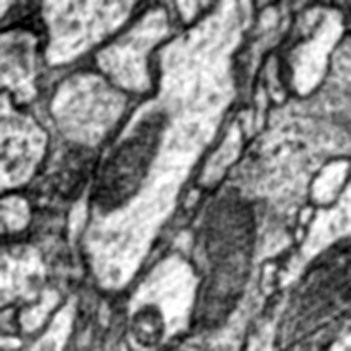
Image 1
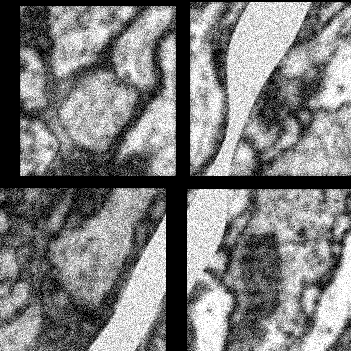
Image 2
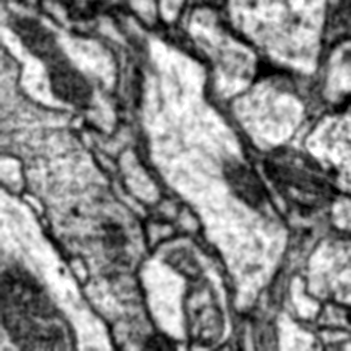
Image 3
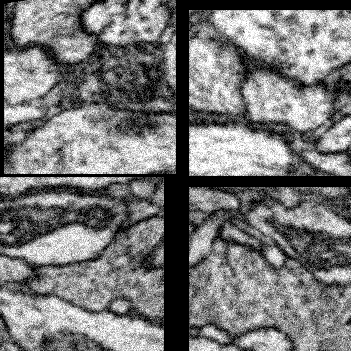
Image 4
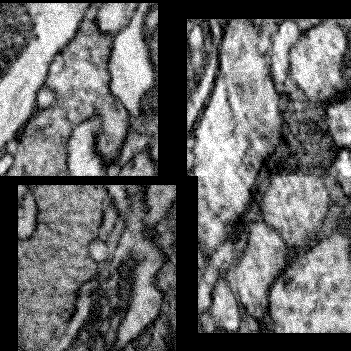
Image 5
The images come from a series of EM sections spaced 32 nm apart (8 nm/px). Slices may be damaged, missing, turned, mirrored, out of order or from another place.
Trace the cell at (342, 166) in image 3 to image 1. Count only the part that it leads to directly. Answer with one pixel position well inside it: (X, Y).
(12, 144)

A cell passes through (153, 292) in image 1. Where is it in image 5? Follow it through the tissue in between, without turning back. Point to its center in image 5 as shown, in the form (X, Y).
(149, 96)

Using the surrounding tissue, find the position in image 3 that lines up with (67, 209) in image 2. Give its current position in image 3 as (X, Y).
(271, 197)

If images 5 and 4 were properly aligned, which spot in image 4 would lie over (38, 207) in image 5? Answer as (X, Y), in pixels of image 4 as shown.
(252, 330)

